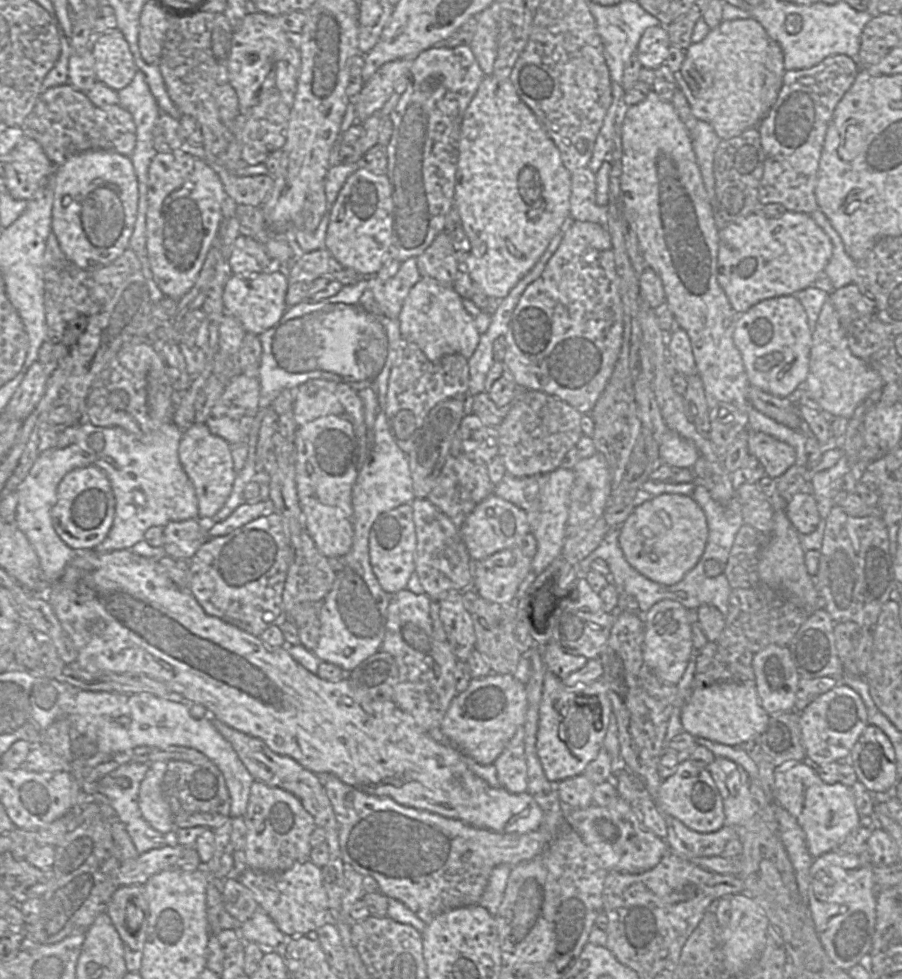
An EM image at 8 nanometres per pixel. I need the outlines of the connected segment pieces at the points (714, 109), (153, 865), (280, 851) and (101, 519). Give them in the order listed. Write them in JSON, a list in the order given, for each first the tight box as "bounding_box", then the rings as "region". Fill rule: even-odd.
[{"bounding_box":[677,17,770,140],"region":[[[753,17],[723,20],[706,37],[692,43],[677,73],[678,87],[684,93],[694,116],[709,123],[721,140],[758,127],[763,117],[762,90],[766,76],[766,56],[770,38]]]},{"bounding_box":[118,845,186,885],"region":[[[182,845],[165,846],[151,849],[136,858],[126,860],[120,864],[118,882],[123,885],[144,885],[154,874],[172,865],[182,856],[186,847]]]},{"bounding_box":[244,780,317,871],"region":[[[254,780],[244,822],[247,827],[244,861],[248,868],[285,871],[296,864],[310,860],[312,850],[310,835],[317,826],[314,818],[305,810],[300,800],[291,793]],[[256,806],[260,807],[259,813],[254,811]]]},{"bounding_box":[51,465,115,550],"region":[[[95,465],[68,472],[58,485],[51,516],[63,542],[75,550],[91,550],[108,535],[115,514],[115,497],[106,473]]]}]

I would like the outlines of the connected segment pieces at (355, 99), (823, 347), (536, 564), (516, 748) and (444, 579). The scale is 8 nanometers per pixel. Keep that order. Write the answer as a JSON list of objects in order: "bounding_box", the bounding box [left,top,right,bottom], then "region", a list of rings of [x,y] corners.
[{"bounding_box":[350,59,412,122],"region":[[[398,59],[385,63],[364,83],[359,94],[350,97],[355,106],[357,121],[363,122],[375,112],[381,112],[394,93],[398,81],[409,74],[412,62]]]},{"bounding_box":[798,295,884,420],"region":[[[829,295],[822,306],[816,329],[812,334],[807,379],[798,387],[803,387],[812,405],[817,406],[828,417],[844,417],[849,420],[856,408],[871,393],[882,390],[884,385],[881,376],[874,369],[852,354],[839,315]]]},{"bounding_box":[493,467,575,574],"region":[[[562,467],[543,474],[515,477],[506,473],[493,487],[493,494],[523,509],[527,514],[530,532],[537,541],[537,551],[532,557],[532,570],[541,574],[552,561],[562,554],[566,540],[566,524],[569,514],[570,491],[575,475],[573,470]]]},{"bounding_box":[494,727,527,794],"region":[[[518,727],[514,736],[506,744],[494,761],[501,787],[513,794],[527,790],[527,763],[525,757],[524,729]]]},{"bounding_box":[410,498,472,601],"region":[[[415,498],[410,504],[417,537],[415,571],[424,594],[439,601],[450,590],[464,591],[472,586],[470,555],[459,528],[426,498]]]}]

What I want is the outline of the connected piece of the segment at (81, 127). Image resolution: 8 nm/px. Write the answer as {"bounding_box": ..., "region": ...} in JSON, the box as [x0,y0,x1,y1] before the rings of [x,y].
{"bounding_box":[21,84,136,166],"region":[[[71,84],[42,91],[21,129],[25,136],[42,146],[55,166],[61,166],[77,153],[90,150],[113,151],[130,157],[136,144],[136,126],[127,110],[119,105],[97,107]]]}

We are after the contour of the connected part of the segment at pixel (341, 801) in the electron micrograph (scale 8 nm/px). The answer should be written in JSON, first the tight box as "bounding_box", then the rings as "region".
{"bounding_box":[316,774,550,924],"region":[[[316,774],[326,790],[339,829],[342,859],[361,875],[374,877],[380,891],[408,906],[426,924],[439,914],[463,906],[475,905],[482,896],[491,871],[499,864],[514,866],[541,854],[550,842],[547,832],[501,834],[479,829],[461,820],[399,804],[388,796],[364,793],[343,783],[333,774]]]}

